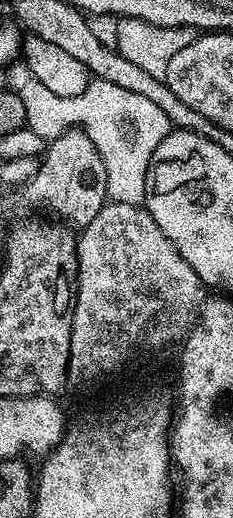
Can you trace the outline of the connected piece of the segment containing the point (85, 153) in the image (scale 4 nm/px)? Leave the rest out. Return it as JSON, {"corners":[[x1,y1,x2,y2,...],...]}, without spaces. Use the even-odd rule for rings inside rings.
{"corners":[[62,131,56,139,46,144,37,173,23,184,21,194,29,206,44,207,55,214,52,216,76,228,85,228,108,202,105,161,101,161,101,153,97,153,93,141,84,131]]}

